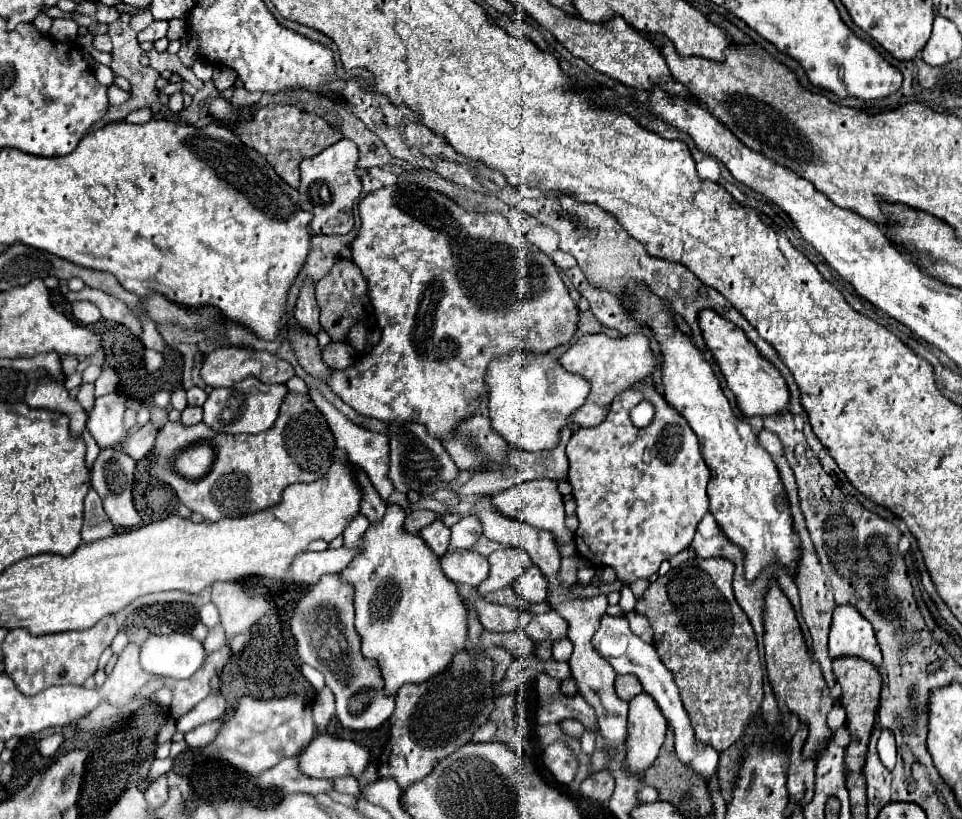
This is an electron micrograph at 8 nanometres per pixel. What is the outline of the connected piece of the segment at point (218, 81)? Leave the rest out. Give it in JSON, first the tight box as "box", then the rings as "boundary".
{"box":[212,66,238,92],"boundary":[[[216,66],[216,68],[214,68],[212,82],[214,82],[214,86],[216,86],[220,92],[224,92],[224,90],[228,90],[228,88],[232,88],[232,86],[234,86],[236,78],[238,78],[238,76],[236,76],[236,72],[234,72],[232,68]]]}

